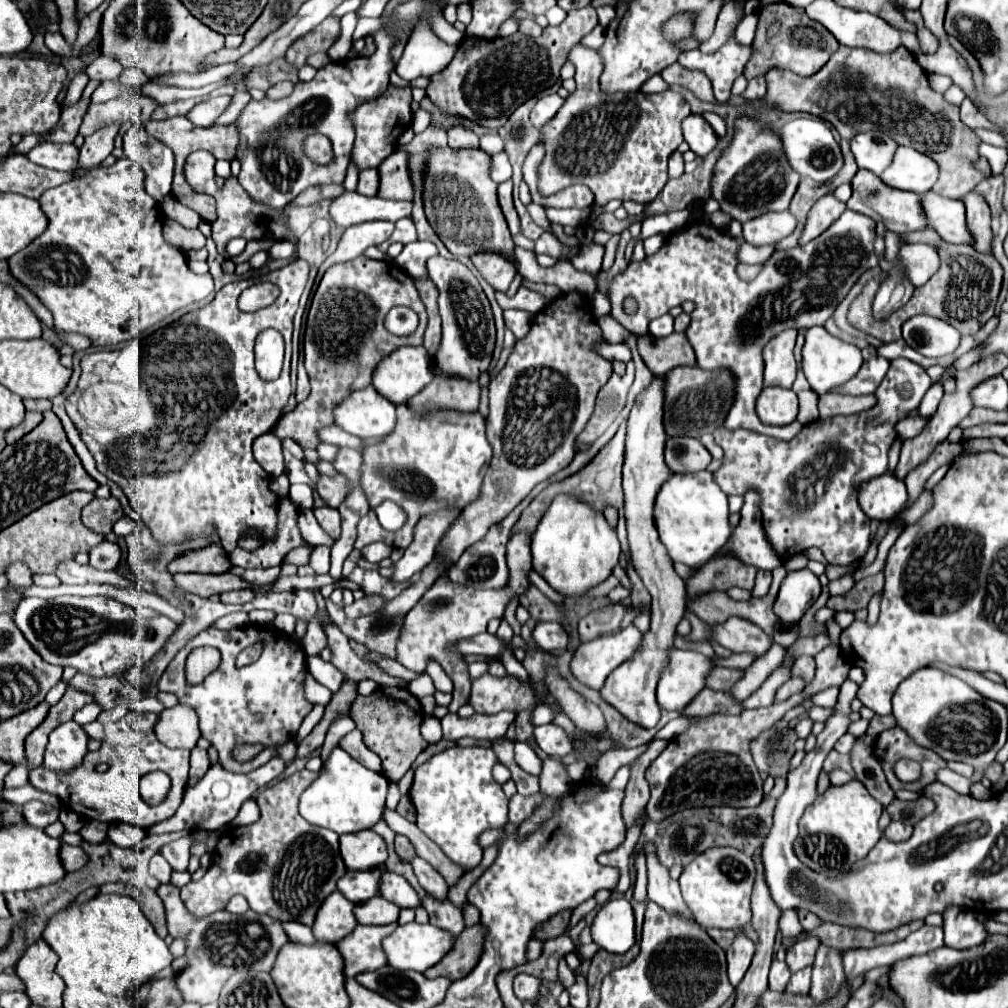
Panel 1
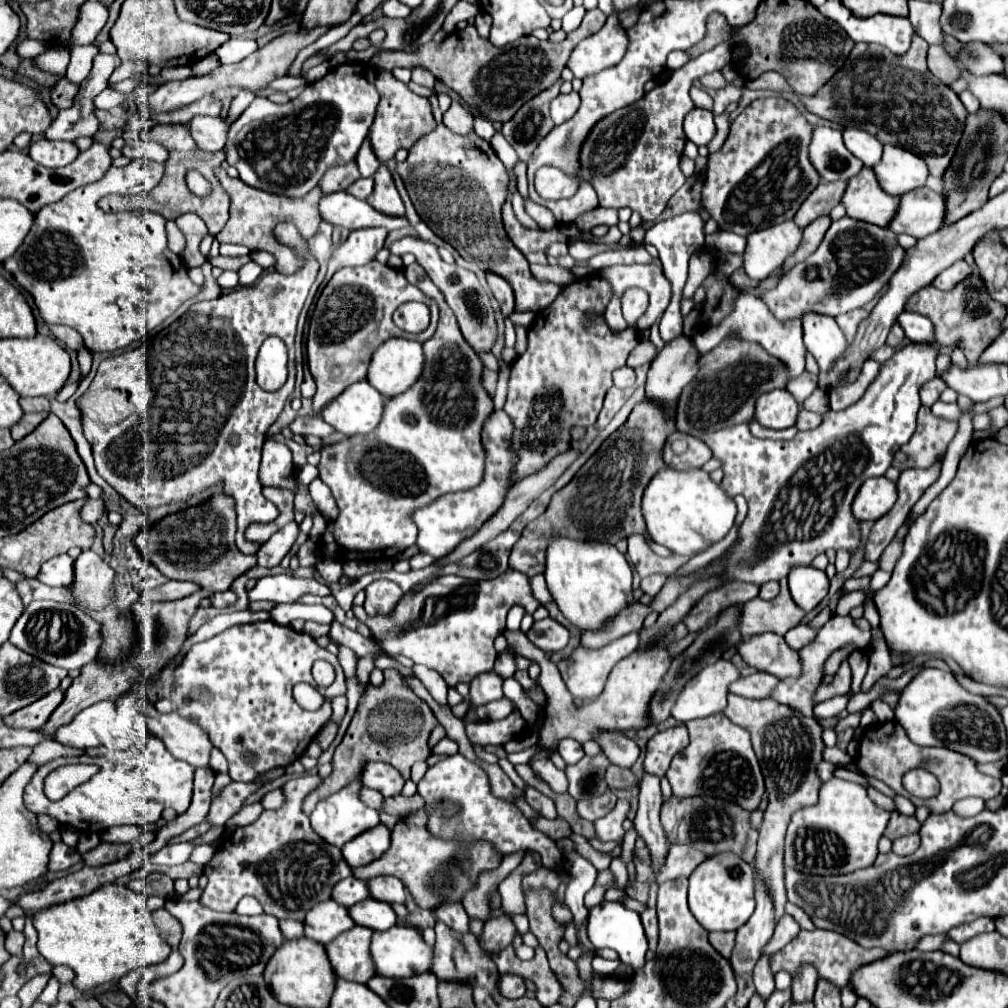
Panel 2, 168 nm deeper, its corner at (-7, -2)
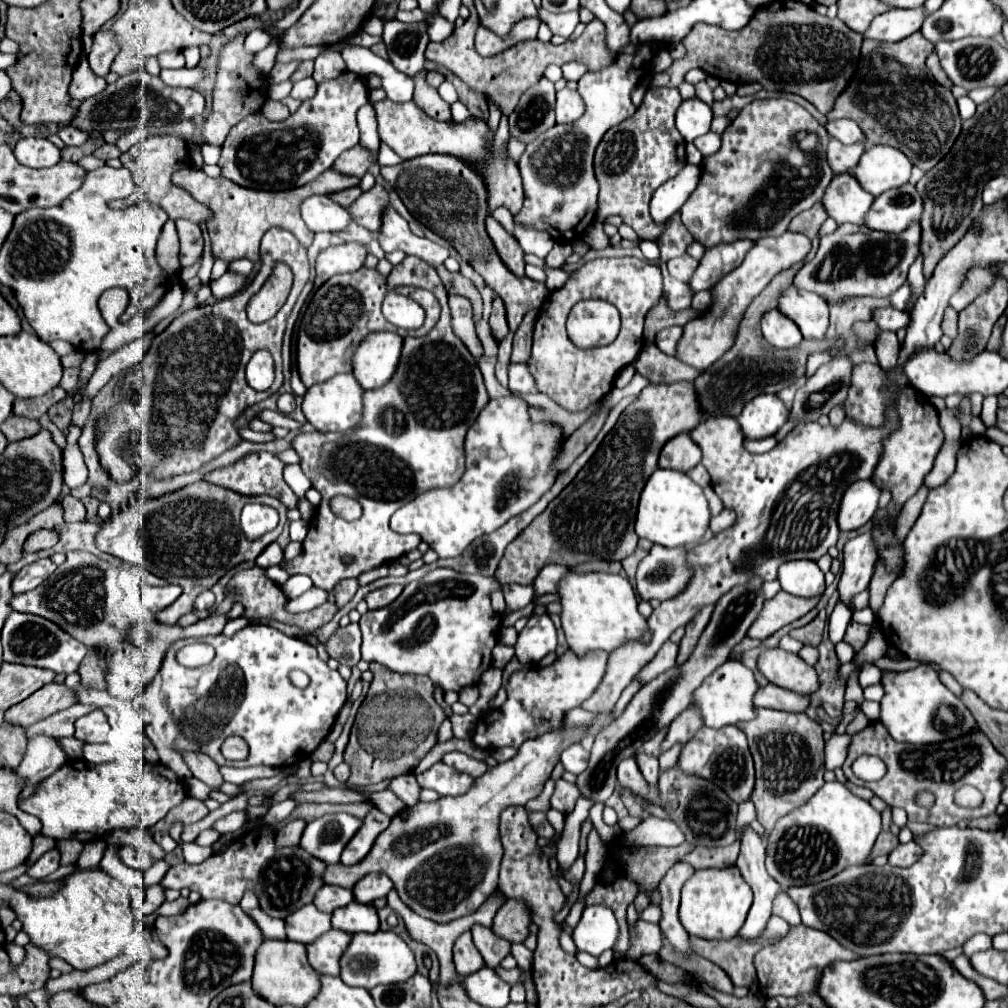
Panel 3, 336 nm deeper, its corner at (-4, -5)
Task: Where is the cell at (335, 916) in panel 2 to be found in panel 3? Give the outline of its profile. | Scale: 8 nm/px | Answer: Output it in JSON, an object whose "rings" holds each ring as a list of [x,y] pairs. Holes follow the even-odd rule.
{"rings":[[[305,904],[305,908],[299,908],[285,918],[285,926],[289,940],[311,944],[321,934],[331,930],[331,914],[321,912],[315,904]]]}

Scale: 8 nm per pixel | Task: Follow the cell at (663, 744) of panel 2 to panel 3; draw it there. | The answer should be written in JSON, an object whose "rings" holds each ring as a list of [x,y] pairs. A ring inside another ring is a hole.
{"rings":[[[687,708],[681,716],[677,716],[673,720],[673,724],[669,726],[669,732],[665,736],[665,740],[661,742],[661,750],[667,752],[669,748],[673,748],[675,744],[685,744],[689,742],[697,730],[703,726],[703,720],[699,716],[699,712],[695,708]]]}

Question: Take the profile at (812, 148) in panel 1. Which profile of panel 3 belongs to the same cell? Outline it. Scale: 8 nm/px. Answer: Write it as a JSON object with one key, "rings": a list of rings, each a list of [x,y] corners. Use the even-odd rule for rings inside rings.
{"rings":[[[831,138],[829,144],[827,144],[827,162],[833,168],[833,174],[851,172],[859,164],[859,158],[861,158],[863,150],[865,148],[861,144],[845,146],[839,140]]]}

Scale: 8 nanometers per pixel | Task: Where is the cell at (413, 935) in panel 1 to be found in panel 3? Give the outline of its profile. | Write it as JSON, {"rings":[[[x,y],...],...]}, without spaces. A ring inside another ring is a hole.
{"rings":[[[379,930],[375,934],[355,934],[347,952],[341,958],[341,980],[349,986],[363,986],[367,990],[379,984],[405,982],[415,972],[417,972],[417,962],[413,950],[393,930],[389,932]]]}

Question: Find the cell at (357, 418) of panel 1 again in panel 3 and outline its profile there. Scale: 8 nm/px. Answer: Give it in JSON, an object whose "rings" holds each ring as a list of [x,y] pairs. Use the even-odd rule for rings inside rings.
{"rings":[[[339,374],[333,376],[331,380],[311,386],[307,394],[303,396],[303,414],[309,424],[313,424],[319,432],[349,432],[357,428],[361,422],[361,412],[363,412],[363,388],[355,380],[353,374]]]}

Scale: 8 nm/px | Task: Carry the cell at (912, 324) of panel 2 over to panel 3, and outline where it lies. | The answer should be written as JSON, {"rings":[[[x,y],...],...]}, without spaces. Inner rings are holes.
{"rings":[[[879,308],[879,310],[873,312],[873,320],[877,320],[881,330],[897,332],[897,330],[909,326],[911,316],[909,316],[909,312],[901,312],[901,310],[895,310],[895,308]]]}

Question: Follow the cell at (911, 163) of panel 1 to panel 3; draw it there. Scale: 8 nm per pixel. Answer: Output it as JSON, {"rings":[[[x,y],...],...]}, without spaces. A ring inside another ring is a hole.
{"rings":[[[873,146],[863,152],[859,164],[851,174],[873,196],[899,188],[911,178],[911,160],[891,146]]]}

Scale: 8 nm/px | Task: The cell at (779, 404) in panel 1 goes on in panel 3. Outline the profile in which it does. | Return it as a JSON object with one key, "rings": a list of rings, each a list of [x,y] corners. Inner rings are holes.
{"rings":[[[757,396],[745,404],[737,422],[745,438],[767,438],[773,436],[789,418],[789,410],[777,396]]]}

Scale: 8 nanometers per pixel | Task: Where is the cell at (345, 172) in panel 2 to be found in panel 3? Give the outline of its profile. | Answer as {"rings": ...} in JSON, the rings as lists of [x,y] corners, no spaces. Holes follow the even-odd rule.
{"rings":[[[359,144],[355,148],[351,148],[349,152],[341,154],[337,164],[333,164],[333,170],[335,172],[341,172],[343,176],[355,176],[355,178],[361,178],[371,162],[375,162],[375,156],[369,156],[365,148],[361,148]]]}

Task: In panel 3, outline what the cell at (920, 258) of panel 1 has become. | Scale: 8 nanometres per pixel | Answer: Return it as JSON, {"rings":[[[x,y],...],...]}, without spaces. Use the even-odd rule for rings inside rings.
{"rings":[[[973,268],[967,272],[961,288],[951,296],[951,306],[961,312],[971,300],[975,300],[975,296],[979,296],[983,290],[987,290],[993,284],[995,272],[985,270],[985,268]]]}

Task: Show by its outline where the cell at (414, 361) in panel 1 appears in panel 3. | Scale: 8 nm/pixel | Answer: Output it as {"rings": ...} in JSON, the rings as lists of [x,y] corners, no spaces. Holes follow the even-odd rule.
{"rings":[[[393,332],[369,334],[353,356],[353,376],[363,390],[373,390],[389,384],[401,360],[403,338]]]}

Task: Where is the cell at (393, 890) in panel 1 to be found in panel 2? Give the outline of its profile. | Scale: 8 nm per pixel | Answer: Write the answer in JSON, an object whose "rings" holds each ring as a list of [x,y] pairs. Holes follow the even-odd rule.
{"rings":[[[374,877],[366,883],[372,899],[386,901],[386,903],[404,903],[406,899],[406,889],[402,881],[396,877]]]}

